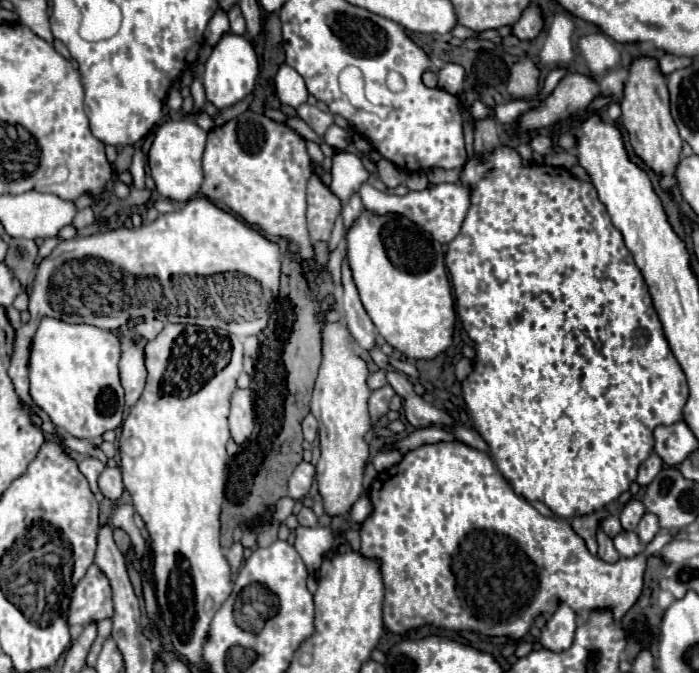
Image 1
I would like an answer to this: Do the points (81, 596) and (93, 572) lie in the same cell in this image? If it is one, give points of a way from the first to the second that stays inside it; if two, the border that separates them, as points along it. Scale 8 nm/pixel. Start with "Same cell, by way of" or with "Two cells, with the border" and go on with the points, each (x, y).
Same cell, by way of (80, 590)

